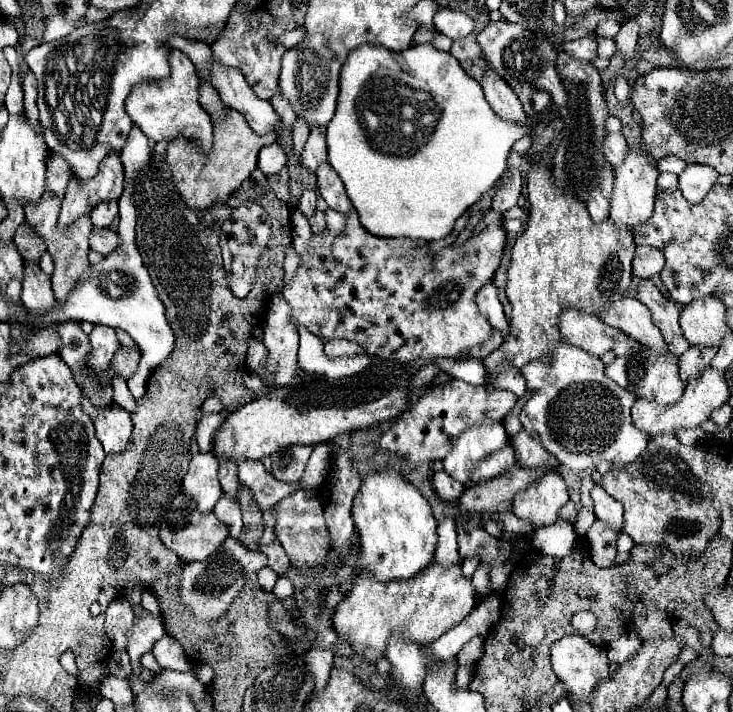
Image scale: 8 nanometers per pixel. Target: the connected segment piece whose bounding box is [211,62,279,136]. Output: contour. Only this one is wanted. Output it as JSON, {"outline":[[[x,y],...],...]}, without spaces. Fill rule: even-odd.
{"outline":[[[213,62],[211,84],[219,92],[225,106],[241,112],[247,118],[247,122],[255,134],[263,136],[265,132],[277,130],[279,116],[273,110],[271,102],[257,98],[253,88],[247,86],[245,76],[241,72]]]}

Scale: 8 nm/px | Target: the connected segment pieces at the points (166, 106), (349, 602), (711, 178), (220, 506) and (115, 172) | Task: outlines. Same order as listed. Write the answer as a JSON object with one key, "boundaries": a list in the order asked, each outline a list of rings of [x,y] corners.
{"boundaries":[[[[171,50],[169,64],[171,64],[171,78],[159,82],[143,82],[131,90],[125,102],[127,114],[131,116],[133,124],[139,126],[141,132],[151,142],[187,138],[195,142],[203,154],[209,154],[213,146],[213,124],[211,124],[211,116],[199,104],[201,80],[195,72],[195,66],[181,50]]],[[[433,562],[409,580],[377,582],[375,578],[361,574],[351,592],[337,604],[331,622],[335,632],[349,644],[361,644],[385,654],[387,640],[399,632],[405,638],[427,646],[451,626],[459,624],[473,610],[475,602],[475,588],[471,578],[463,578],[461,566],[443,568]]],[[[687,164],[687,168],[679,176],[679,188],[685,196],[687,202],[697,204],[701,202],[707,192],[713,188],[717,182],[717,172],[711,170],[709,166],[697,166],[697,164]]],[[[223,496],[223,498],[217,502],[213,514],[215,514],[215,516],[229,528],[229,536],[235,538],[235,540],[239,540],[243,522],[241,522],[241,508],[239,508],[237,500],[233,502],[233,498]]],[[[111,152],[99,166],[99,172],[89,182],[79,182],[77,178],[69,180],[59,222],[61,230],[71,226],[79,216],[91,214],[99,202],[117,200],[123,192],[123,164],[117,152]]]]}

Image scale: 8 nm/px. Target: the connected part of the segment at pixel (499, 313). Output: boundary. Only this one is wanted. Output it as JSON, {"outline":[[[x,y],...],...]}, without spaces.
{"outline":[[[487,282],[479,292],[477,292],[477,298],[475,298],[477,306],[479,306],[479,312],[483,316],[487,316],[487,320],[491,322],[493,328],[501,330],[505,336],[509,332],[509,322],[505,320],[505,314],[503,314],[503,306],[497,298],[497,288],[493,282]]]}

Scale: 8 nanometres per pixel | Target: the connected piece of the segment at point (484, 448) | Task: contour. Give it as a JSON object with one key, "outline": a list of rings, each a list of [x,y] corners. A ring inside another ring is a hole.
{"outline":[[[501,422],[473,426],[453,442],[451,452],[443,460],[445,472],[461,484],[471,484],[471,474],[477,462],[501,450],[505,444],[507,432]]]}

